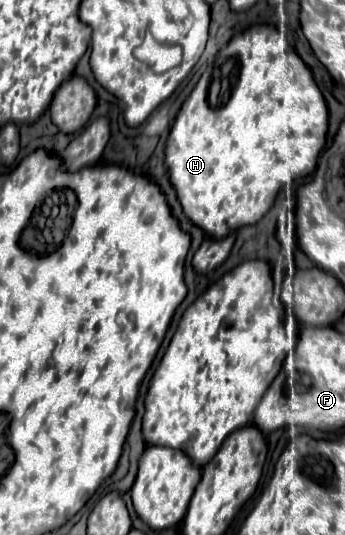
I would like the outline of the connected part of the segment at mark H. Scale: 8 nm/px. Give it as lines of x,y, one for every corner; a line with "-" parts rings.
258,26
258,28
246,30
240,36
234,36
230,40
230,44
220,50
216,62
206,68
206,72
198,80
196,88
190,92
190,96
182,104
182,108
180,108
180,112
178,112
174,124
172,124
168,142
166,142
166,166
168,166
170,182
176,188
176,194
178,194
178,200
182,204
184,214
196,226
200,226
212,240
222,240
222,238
230,236
232,232
236,232
242,226
252,226
252,224
260,222
264,218
264,214
274,206
282,186
286,186
288,182
294,182
294,180
304,178
304,176
314,172
316,162
318,162
318,154
320,154
320,150
324,148
324,142
326,142
326,132
328,132
328,108
326,108
326,102
324,102
324,98
322,98
322,94
320,94
310,70
300,60
300,56
296,54
294,46
290,44
288,34
278,34
278,30
272,28
272,26

